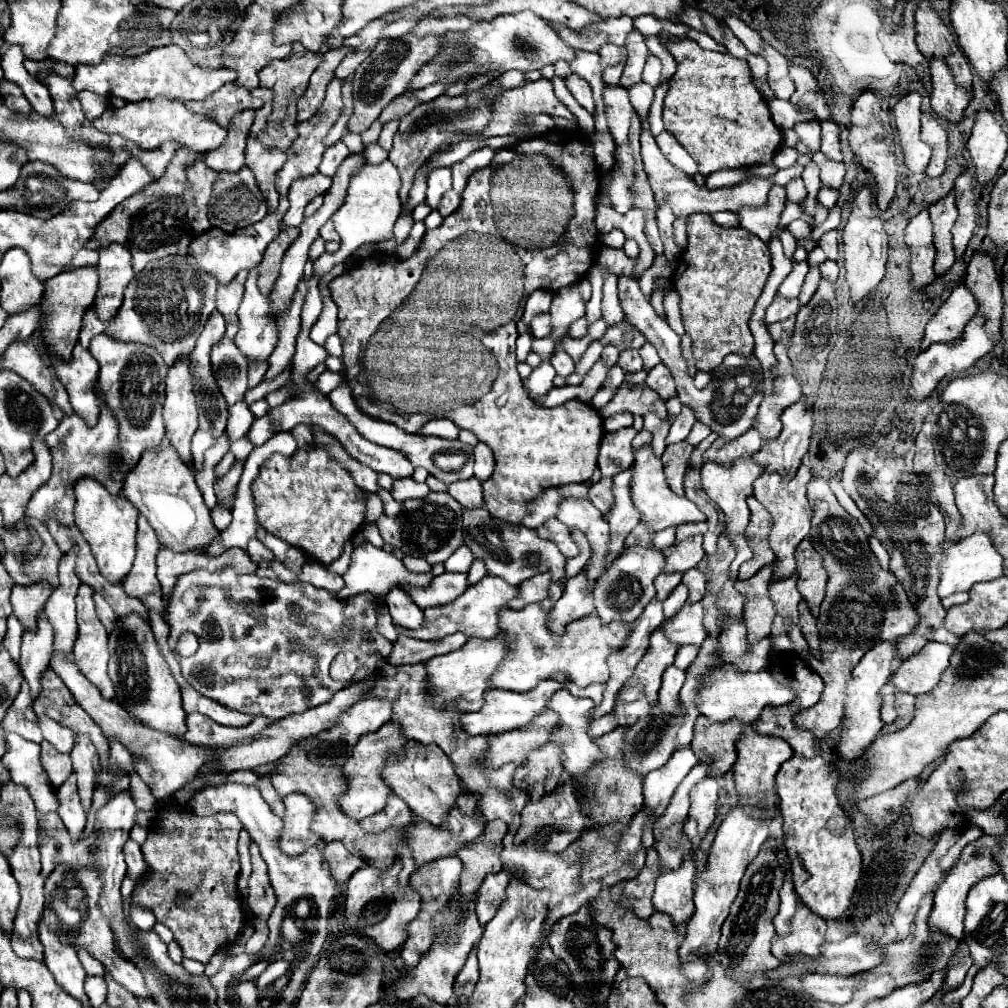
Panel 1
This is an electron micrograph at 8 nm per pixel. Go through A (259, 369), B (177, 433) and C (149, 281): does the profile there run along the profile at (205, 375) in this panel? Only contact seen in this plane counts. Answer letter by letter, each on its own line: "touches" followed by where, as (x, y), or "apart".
A: apart
B: touches (196, 409)
C: touches (199, 335)

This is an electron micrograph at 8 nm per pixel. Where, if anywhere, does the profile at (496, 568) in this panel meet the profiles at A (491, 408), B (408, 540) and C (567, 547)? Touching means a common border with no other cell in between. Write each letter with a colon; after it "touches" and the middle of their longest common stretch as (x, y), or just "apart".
A: touches (500, 518)
B: touches (462, 525)
C: touches (552, 542)

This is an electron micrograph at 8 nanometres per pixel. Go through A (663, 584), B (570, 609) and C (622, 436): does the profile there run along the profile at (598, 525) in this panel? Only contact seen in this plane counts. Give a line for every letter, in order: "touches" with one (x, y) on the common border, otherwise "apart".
A: apart
B: touches (586, 577)
C: apart

